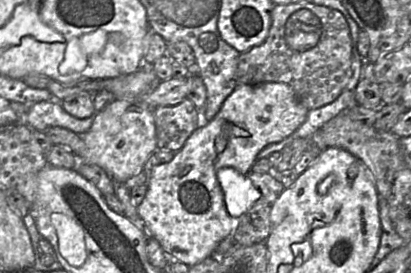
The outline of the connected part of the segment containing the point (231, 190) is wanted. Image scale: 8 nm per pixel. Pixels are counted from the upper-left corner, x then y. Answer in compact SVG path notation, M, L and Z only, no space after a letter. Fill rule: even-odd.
M232 168L219 169L217 179L224 193L226 210L232 217L241 216L260 198L249 177Z

